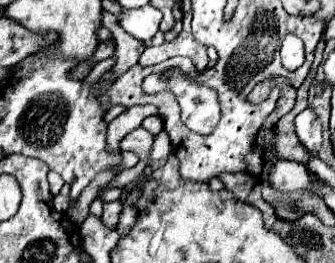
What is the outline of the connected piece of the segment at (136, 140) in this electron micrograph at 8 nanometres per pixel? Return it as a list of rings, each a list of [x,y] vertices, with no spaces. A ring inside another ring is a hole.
[[[139,127],[139,129],[131,131],[129,135],[125,135],[125,137],[121,139],[121,149],[123,149],[123,151],[135,151],[141,161],[147,161],[149,155],[151,155],[153,139],[155,139],[155,137],[153,137],[147,129]]]

